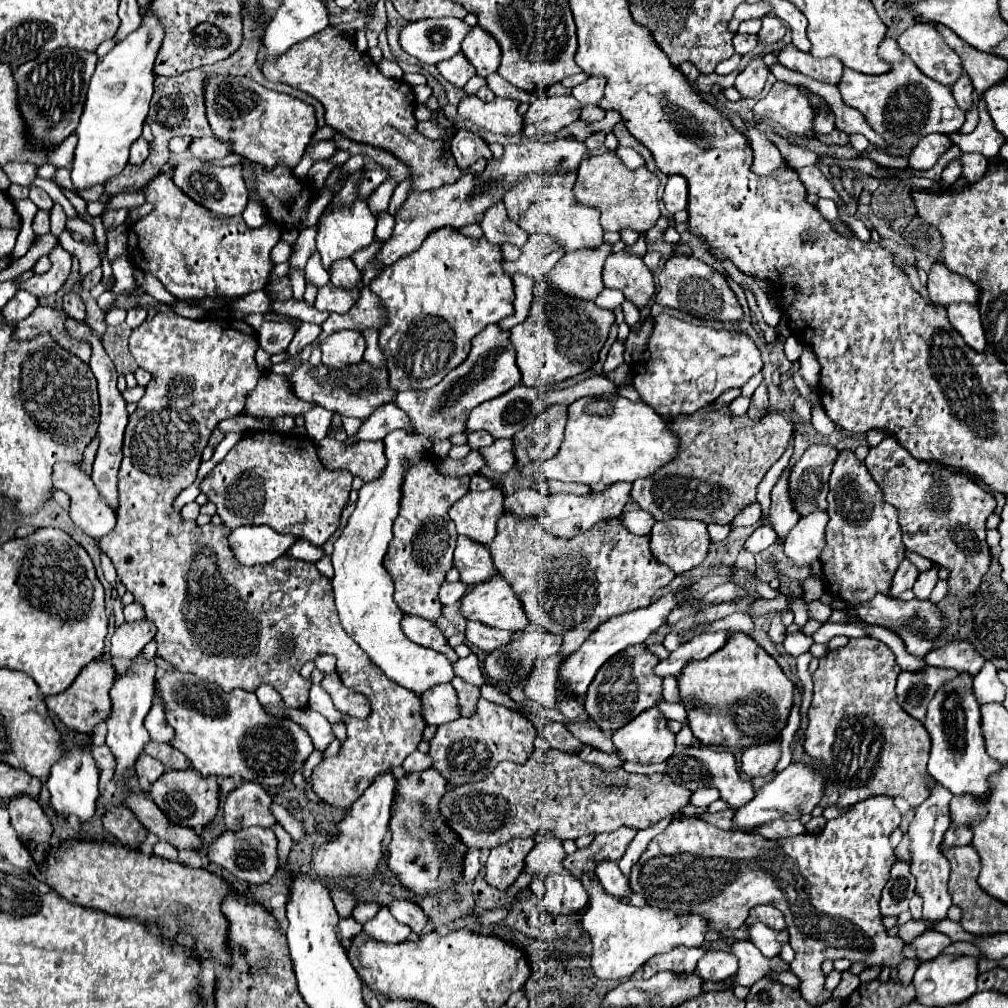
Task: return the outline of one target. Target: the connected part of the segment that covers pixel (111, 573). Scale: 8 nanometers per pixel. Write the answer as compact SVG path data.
M104 553L101 554L101 566L105 578L111 584L111 586L115 588L117 585L117 572L109 557Z

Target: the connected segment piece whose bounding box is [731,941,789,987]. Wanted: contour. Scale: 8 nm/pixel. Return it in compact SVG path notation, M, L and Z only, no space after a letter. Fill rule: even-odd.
M733 941L731 953L739 959L739 975L733 985L755 985L767 971L789 971L789 965L781 957L767 959L751 941Z

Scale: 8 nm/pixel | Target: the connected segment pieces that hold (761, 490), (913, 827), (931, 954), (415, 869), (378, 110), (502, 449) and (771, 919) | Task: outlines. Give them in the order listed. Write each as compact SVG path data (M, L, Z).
M793 432L793 437L789 441L789 447L786 449L782 457L768 470L765 474L763 480L757 488L757 501L761 505L762 513L764 515L764 522L769 523L769 509L771 506L770 493L776 484L778 478L788 465L789 460L793 454L794 450L794 439L795 432Z
M937 781L927 783L929 787L929 797L917 807L915 817L909 825L909 839L911 839L911 873L917 879L917 893L923 897L923 919L927 919L929 923L945 919L947 911L951 907L951 897L947 893L947 879L949 879L949 863L945 859L945 855L939 851L939 843L945 835L945 831L951 825L949 819L949 801L951 801L951 791L947 791L943 785L939 785Z
M927 929L925 933L921 933L919 937L915 937L911 943L907 943L921 961L931 961L935 959L947 945L951 943L951 939L945 933Z
M435 769L417 773L401 773L397 777L397 797L391 807L391 841L387 845L389 869L397 875L401 885L417 897L435 895L441 907L459 903L455 885L463 881L463 859L467 845L447 825L439 811L443 793L447 791L445 779Z
M325 27L317 35L311 35L291 47L279 63L267 63L267 67L263 67L263 75L273 83L287 83L321 101L325 107L325 123L345 137L389 149L407 161L413 175L413 191L453 183L463 175L451 153L443 157L441 141L431 141L417 133L417 119L413 117L415 97L411 85L381 75L371 57L367 53L359 53L355 43L341 31Z
M497 439L491 447L481 447L477 451L485 459L485 465L491 471L505 473L515 465L513 451L511 451L511 439Z
M757 905L757 907L753 907L753 909L749 911L747 923L749 923L749 925L765 923L767 927L771 927L771 929L775 929L775 931L783 931L783 929L785 929L783 913L777 911L775 907L771 907L771 905Z

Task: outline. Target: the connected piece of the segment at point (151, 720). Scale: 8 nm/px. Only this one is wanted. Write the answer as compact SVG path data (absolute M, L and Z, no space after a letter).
M153 703L147 719L145 719L145 727L151 735L151 741L155 743L171 743L171 739L175 737L175 729L167 723L165 719L165 711L163 711L163 705L157 705Z

